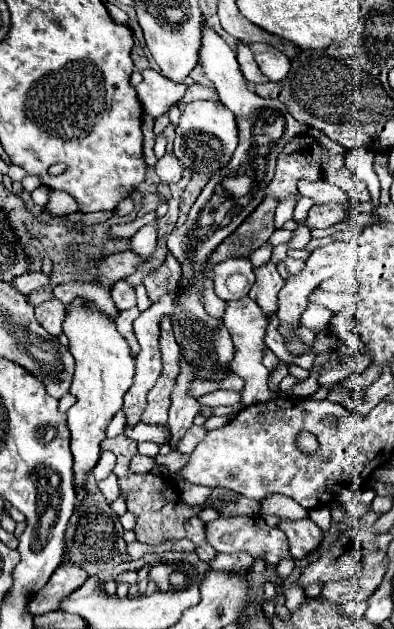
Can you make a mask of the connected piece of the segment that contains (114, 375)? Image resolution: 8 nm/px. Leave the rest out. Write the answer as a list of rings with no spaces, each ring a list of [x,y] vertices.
[[[76,298],[68,306],[68,316],[64,322],[64,334],[70,340],[70,354],[76,360],[76,372],[70,386],[70,392],[78,398],[78,402],[68,410],[68,428],[72,432],[72,456],[74,456],[74,490],[76,490],[76,506],[74,516],[68,522],[64,544],[66,544],[66,560],[68,550],[74,540],[76,524],[78,524],[78,510],[82,500],[88,496],[86,484],[96,460],[100,458],[100,444],[106,438],[106,426],[110,424],[112,416],[122,408],[122,398],[132,384],[134,378],[134,356],[130,354],[130,346],[118,334],[112,320],[108,320],[98,310],[88,310],[84,298]]]

